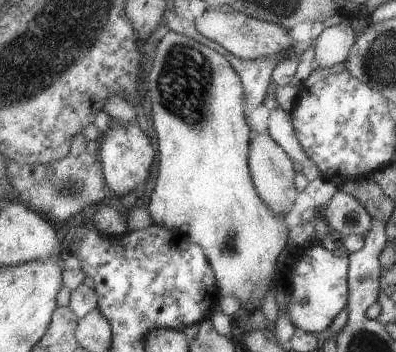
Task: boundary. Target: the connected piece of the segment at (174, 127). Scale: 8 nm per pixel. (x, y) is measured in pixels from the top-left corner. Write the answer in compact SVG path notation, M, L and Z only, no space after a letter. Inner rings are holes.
M169 31L158 42L156 56L150 57L145 74L144 94L152 98L154 110L152 122L158 132L159 166L157 184L149 202L149 211L154 223L169 229L188 224L188 234L193 243L198 243L211 260L216 271L222 296L232 295L239 299L241 311L259 310L260 300L271 287L278 283L276 268L278 256L289 245L289 233L293 224L287 222L288 213L277 213L257 191L252 180L250 155L250 126L244 116L245 88L242 78L232 63L221 53L200 44L183 34ZM196 116L194 122L188 118Z

